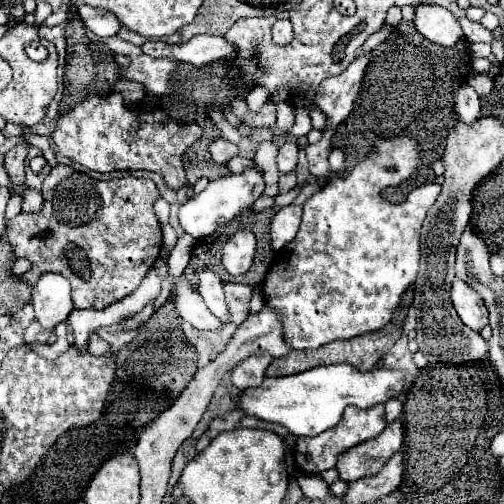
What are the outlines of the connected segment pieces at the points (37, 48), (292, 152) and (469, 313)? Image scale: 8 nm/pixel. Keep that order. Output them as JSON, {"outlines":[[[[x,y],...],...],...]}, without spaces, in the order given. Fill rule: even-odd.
{"outlines":[[[[33,41],[26,44],[26,54],[30,59],[36,62],[42,62],[48,55],[47,49],[42,46],[38,41]]],[[[286,141],[280,149],[278,149],[278,157],[276,157],[278,169],[282,173],[294,171],[296,163],[298,163],[298,143],[296,141]]],[[[454,279],[452,283],[452,303],[458,311],[460,319],[474,331],[480,331],[484,325],[488,325],[488,309],[482,301],[482,297],[468,287],[464,281]]]]}

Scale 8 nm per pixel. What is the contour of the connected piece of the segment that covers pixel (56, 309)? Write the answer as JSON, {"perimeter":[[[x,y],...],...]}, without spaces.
{"perimeter":[[[46,273],[32,289],[36,321],[44,329],[54,329],[58,323],[66,321],[74,309],[70,297],[70,283],[58,273]]]}

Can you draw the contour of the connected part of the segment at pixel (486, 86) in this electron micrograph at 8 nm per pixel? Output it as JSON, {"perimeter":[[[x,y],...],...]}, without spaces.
{"perimeter":[[[470,75],[468,85],[474,87],[474,91],[478,95],[488,95],[492,91],[492,87],[494,87],[494,79],[488,77],[488,75]]]}

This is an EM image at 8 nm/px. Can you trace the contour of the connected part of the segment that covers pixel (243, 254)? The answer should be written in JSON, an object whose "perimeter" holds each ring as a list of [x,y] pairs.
{"perimeter":[[[238,229],[222,249],[222,265],[230,275],[242,275],[252,265],[256,253],[256,237],[248,229]]]}

